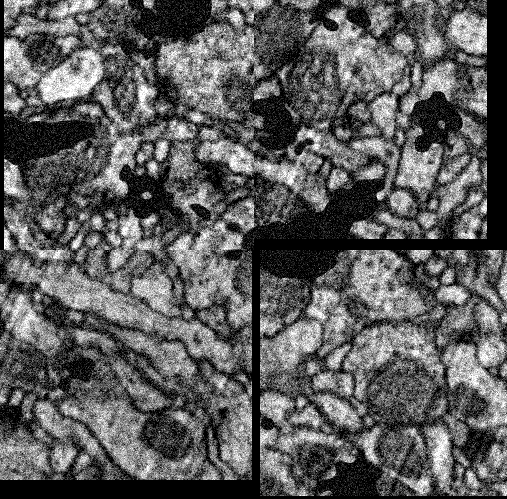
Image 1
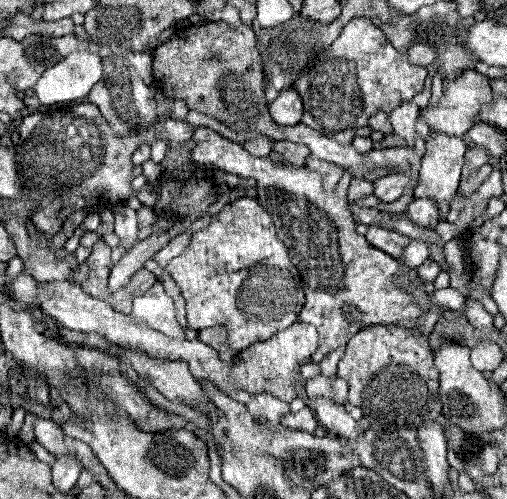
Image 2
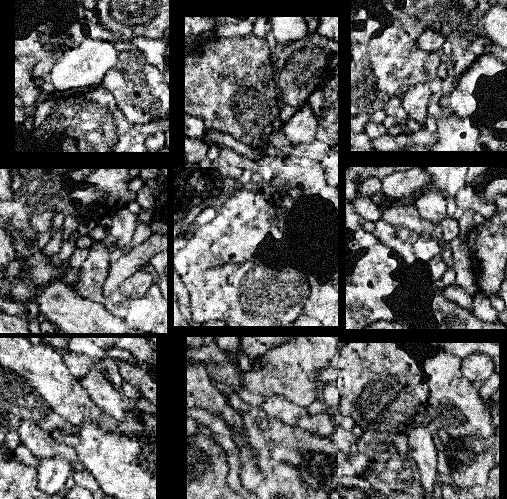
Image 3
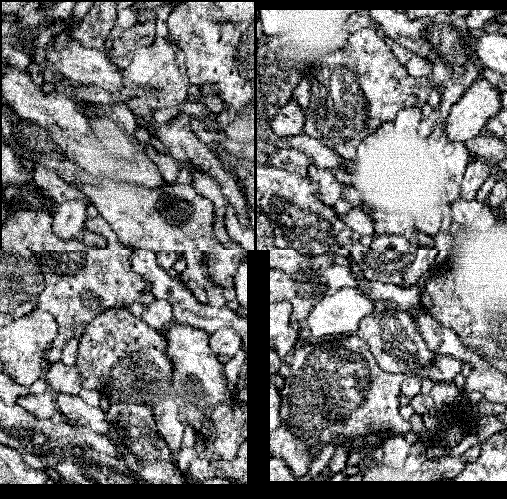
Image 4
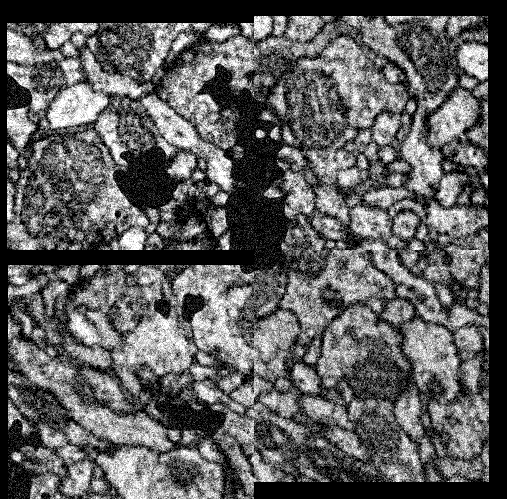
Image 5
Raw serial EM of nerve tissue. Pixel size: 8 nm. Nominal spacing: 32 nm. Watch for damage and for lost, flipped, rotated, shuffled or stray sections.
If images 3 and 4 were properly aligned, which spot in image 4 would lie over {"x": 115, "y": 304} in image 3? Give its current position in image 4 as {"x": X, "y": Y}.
{"x": 120, "y": 53}

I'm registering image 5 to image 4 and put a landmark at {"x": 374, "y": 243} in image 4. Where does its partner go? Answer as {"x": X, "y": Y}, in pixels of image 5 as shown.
{"x": 351, "y": 249}

